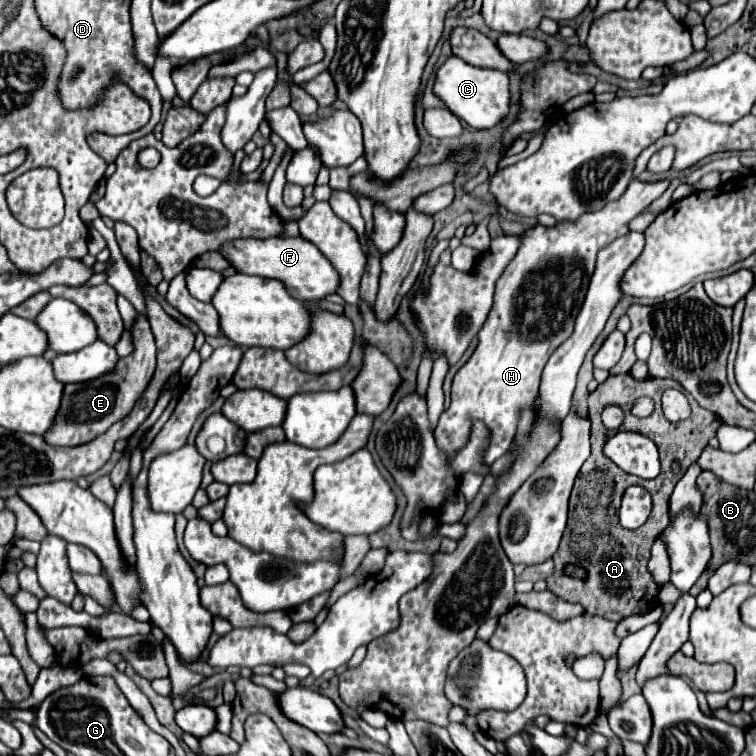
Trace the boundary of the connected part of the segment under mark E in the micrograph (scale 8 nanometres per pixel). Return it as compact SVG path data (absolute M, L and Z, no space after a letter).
M138 313L132 327L130 327L132 339L134 339L134 351L132 355L124 357L120 363L120 369L116 373L108 373L108 377L98 377L96 381L86 381L80 385L66 385L64 387L64 401L60 405L60 413L56 417L56 425L52 427L52 433L46 433L44 439L50 445L82 445L104 433L112 423L120 421L120 417L126 417L132 405L136 403L136 397L144 391L144 385L152 379L154 367L156 367L156 341L152 335L152 329L148 325L148 319Z

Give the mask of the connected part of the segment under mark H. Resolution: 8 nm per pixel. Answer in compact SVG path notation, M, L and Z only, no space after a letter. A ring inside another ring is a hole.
M634 179L624 197L606 205L600 213L586 213L580 221L556 223L554 227L536 225L520 235L518 253L496 283L494 305L478 331L478 345L466 365L454 375L452 403L448 411L440 415L434 431L436 445L446 457L452 459L468 443L476 419L484 421L492 431L484 461L492 465L498 457L506 455L516 431L518 411L536 397L548 357L572 335L598 251L628 233L628 223L644 213L668 185L668 181L642 183ZM576 257L580 259L578 267L586 275L576 275Z

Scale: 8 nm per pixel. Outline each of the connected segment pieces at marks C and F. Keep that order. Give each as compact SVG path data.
M450 57L436 71L438 79L434 83L434 93L450 107L450 111L462 117L468 125L476 129L492 129L510 113L510 79L506 73L480 69L468 65L460 57Z
M272 237L272 239L236 239L222 245L222 255L248 275L260 275L266 279L278 279L286 285L292 297L302 301L320 301L336 293L340 275L332 263L304 237Z

